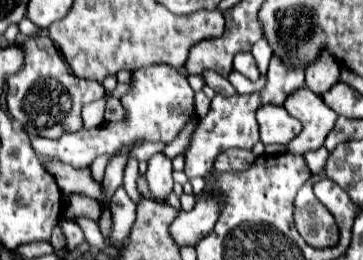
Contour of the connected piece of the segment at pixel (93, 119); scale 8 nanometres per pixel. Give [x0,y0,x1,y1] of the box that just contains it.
[81,100,105,128]

